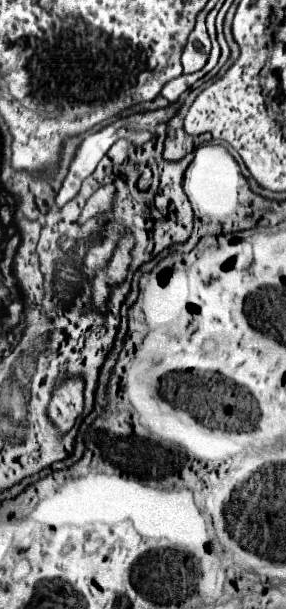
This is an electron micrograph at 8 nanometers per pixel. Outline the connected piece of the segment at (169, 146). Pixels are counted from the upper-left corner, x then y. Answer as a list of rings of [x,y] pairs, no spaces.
[[[190,92],[190,96],[188,96],[186,102],[184,102],[184,106],[182,106],[182,108],[178,110],[178,114],[168,122],[168,136],[166,136],[166,142],[164,142],[164,158],[168,158],[168,160],[180,160],[180,158],[186,156],[186,152],[192,152],[194,146],[212,140],[210,134],[192,136],[192,134],[186,134],[186,132],[184,132],[184,114],[186,114],[188,108],[192,106],[194,94],[196,94],[196,92]]]

